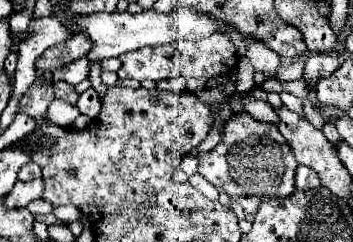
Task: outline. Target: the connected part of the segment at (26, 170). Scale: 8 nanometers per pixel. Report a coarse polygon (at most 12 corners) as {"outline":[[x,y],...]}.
{"outline":[[28,162],[18,172],[18,180],[40,178],[40,168],[34,162]]}

